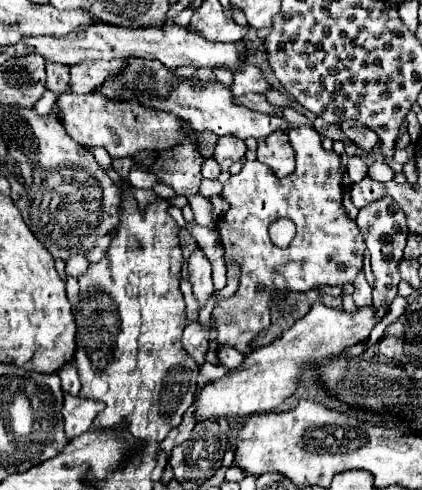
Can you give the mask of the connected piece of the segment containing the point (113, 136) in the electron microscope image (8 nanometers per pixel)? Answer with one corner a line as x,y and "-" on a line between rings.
96,92
60,94
56,106
60,110
60,120
72,140
86,148
102,146
112,158
134,156
142,150
164,150
178,144
178,116
170,116
170,112
158,112
156,108
142,108
142,104
134,104
134,100
108,100

